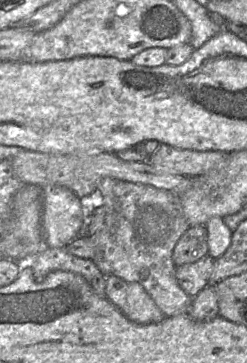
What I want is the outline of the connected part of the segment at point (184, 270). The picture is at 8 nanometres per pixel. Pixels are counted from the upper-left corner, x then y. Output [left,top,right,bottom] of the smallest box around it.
[175,257,214,299]

